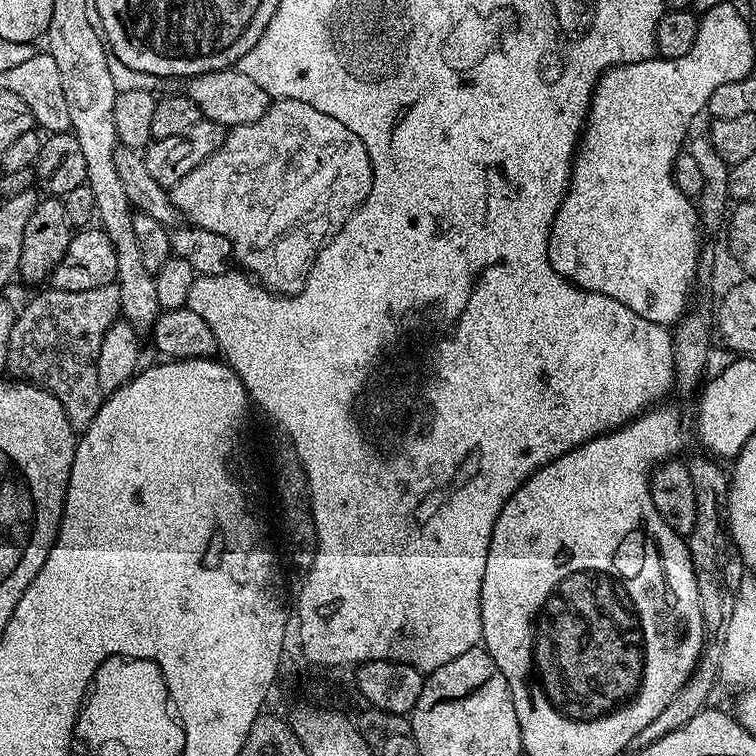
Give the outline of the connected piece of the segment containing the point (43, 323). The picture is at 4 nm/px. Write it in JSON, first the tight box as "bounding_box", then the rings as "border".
{"bounding_box":[7,283,120,432],"border":[[[115,283],[103,284],[94,290],[58,290],[49,287],[48,292],[36,296],[23,309],[19,309],[8,343],[7,371],[17,380],[27,380],[37,384],[42,390],[54,394],[62,402],[67,421],[73,431],[81,432],[88,428],[94,415],[100,409],[102,393],[98,384],[96,359],[103,336],[120,316],[120,290]]]}

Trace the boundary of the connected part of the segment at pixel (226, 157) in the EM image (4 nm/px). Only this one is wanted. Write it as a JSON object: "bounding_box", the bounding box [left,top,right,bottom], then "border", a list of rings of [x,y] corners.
{"bounding_box":[170,99,371,296],"border":[[[273,99],[269,103],[266,114],[262,114],[262,118],[258,118],[258,122],[246,122],[246,126],[234,126],[227,129],[224,133],[222,146],[218,146],[218,150],[214,150],[214,154],[210,154],[210,158],[206,158],[206,162],[194,166],[194,170],[190,170],[190,174],[186,174],[186,178],[182,178],[182,182],[178,182],[171,188],[170,199],[189,225],[214,230],[214,234],[222,234],[222,238],[230,241],[232,259],[245,273],[251,274],[271,292],[282,296],[292,296],[304,289],[304,283],[312,268],[312,263],[316,260],[316,254],[324,249],[325,244],[338,234],[340,227],[360,207],[361,202],[370,194],[371,185],[370,154],[366,154],[366,146],[362,146],[362,138],[358,138],[358,134],[346,130],[346,126],[342,126],[342,122],[338,122],[338,118],[330,118],[330,114],[322,114],[322,110],[314,110],[312,103],[307,100]]]}

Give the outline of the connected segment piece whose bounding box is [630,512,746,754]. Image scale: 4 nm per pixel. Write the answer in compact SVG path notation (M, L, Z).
M712 512L706 526L694 528L686 537L688 553L694 566L694 578L698 582L698 606L702 608L702 626L704 627L704 650L700 654L700 663L697 664L688 681L670 698L670 703L662 709L662 714L634 734L630 745L633 753L639 754L646 746L650 746L666 734L678 730L690 722L698 713L705 711L708 699L712 696L716 684L720 680L720 663L722 662L722 646L724 645L724 631L730 622L730 614L734 614L734 602L738 598L738 586L742 586L742 578L746 569L738 550L728 532L728 522L725 512Z

